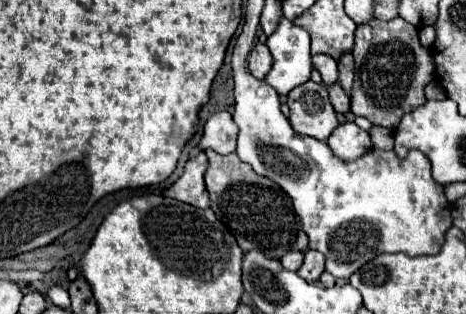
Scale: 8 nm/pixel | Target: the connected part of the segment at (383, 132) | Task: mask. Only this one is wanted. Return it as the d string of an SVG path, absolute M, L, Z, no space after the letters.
M373 125L369 129L369 135L371 135L371 141L373 141L375 149L393 149L393 131Z

